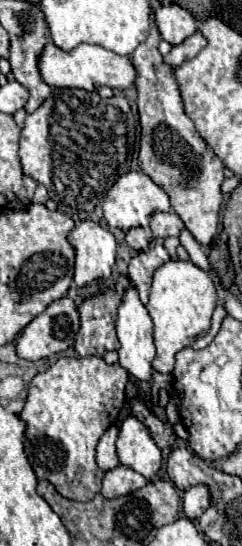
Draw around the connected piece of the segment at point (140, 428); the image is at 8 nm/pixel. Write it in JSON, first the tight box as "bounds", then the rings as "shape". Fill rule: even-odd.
{"bounds":[116,417,162,481],"shape":[[[128,417],[122,423],[116,441],[116,453],[122,465],[144,475],[148,481],[160,471],[162,453],[152,441],[146,425],[136,417]]]}

